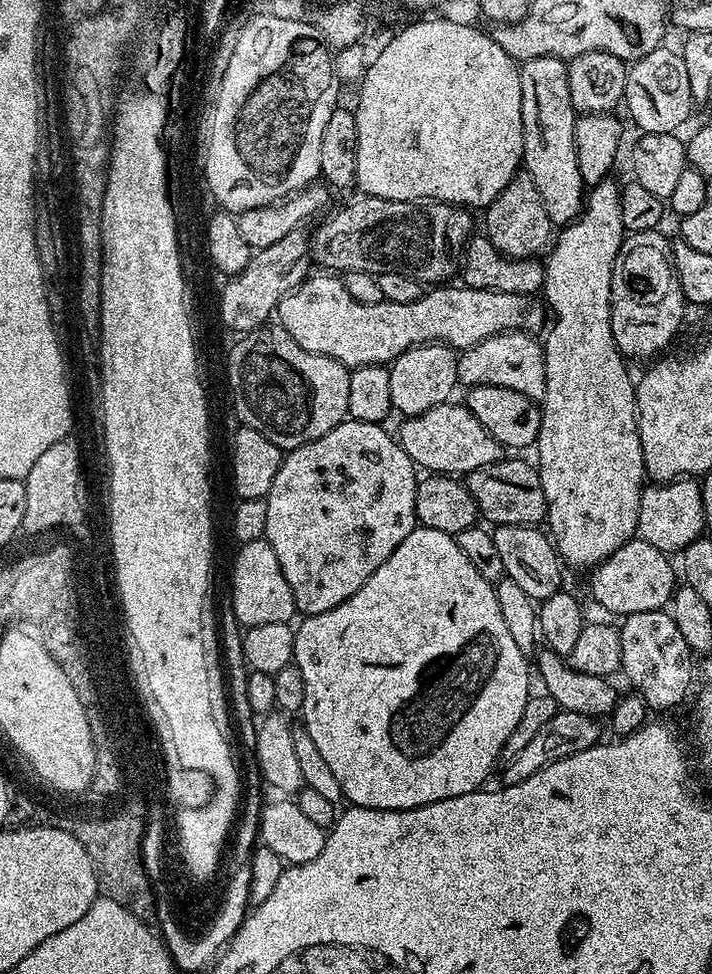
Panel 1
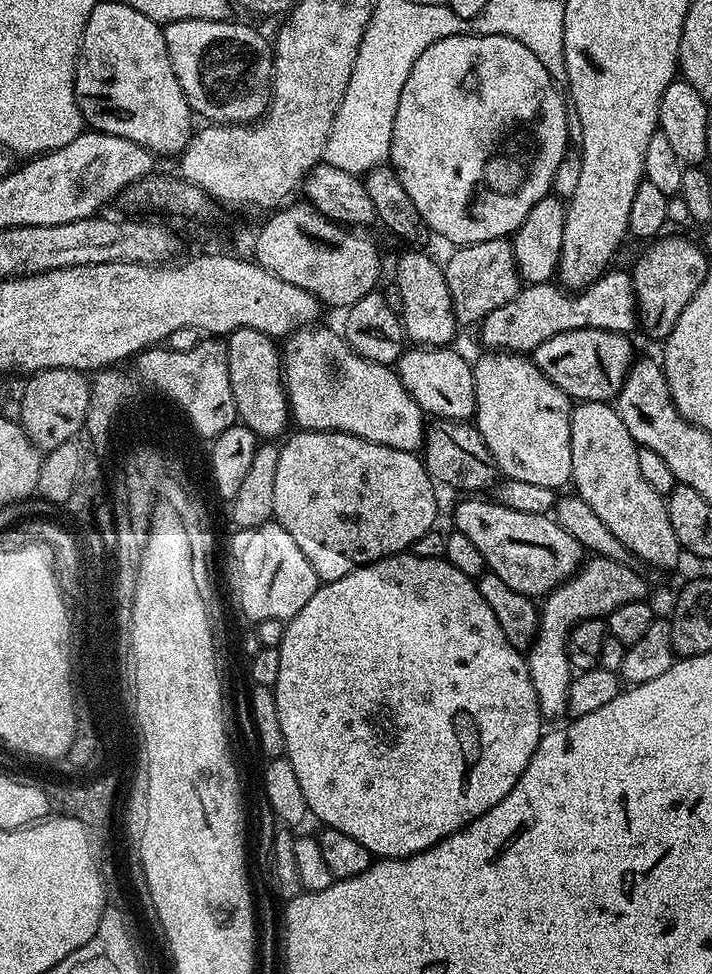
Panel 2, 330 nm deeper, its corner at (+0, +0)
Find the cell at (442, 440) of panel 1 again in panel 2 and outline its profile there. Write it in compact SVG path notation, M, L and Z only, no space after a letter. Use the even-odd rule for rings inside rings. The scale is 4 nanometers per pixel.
M305 326L297 328L291 336L287 337L282 344L282 387L286 393L288 410L295 427L309 432L345 432L351 436L357 436L363 440L369 440L375 444L385 444L394 450L406 450L407 452L419 453L424 447L424 434L426 431L426 413L420 409L418 402L410 398L410 394L402 386L399 375L389 365L370 362L362 358L352 350L347 340L339 331L331 332L328 328L316 328L317 326Z

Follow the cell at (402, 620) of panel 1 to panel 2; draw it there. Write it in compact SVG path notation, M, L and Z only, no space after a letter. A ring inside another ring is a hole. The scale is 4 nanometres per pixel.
M411 554L387 556L384 560L375 560L373 564L364 564L360 568L355 568L353 572L342 578L321 583L310 598L310 602L306 602L306 606L302 606L302 610L298 610L298 614L287 621L279 650L278 682L274 689L276 705L278 706L278 722L282 726L286 758L290 762L290 766L294 766L294 774L298 774L298 782L302 785L302 798L306 798L308 811L313 817L317 816L321 820L321 825L324 828L333 828L342 834L350 834L350 838L354 838L354 842L358 842L358 846L362 846L367 852L371 852L373 857L381 860L401 860L407 856L425 852L430 846L442 842L459 828L466 827L467 824L474 822L482 814L486 814L486 810L498 806L498 802L502 802L502 798L506 798L506 794L510 794L510 790L514 790L518 778L526 770L534 750L540 744L542 715L539 708L539 698L536 696L531 676L528 673L528 661L525 653L508 641L502 626L498 626L498 618L494 618L494 610L490 610L490 606L486 606L486 598L482 598L477 581L473 577L462 574L462 570L454 570L454 566L450 566L448 561L443 558L438 560L418 558Z

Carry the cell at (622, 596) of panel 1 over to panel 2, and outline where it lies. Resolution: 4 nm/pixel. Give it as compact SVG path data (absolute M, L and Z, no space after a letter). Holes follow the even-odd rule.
M464 498L456 508L455 531L466 534L474 546L482 554L487 571L493 572L510 590L521 592L529 598L543 597L552 589L567 580L582 564L582 549L578 541L573 538L555 519L548 514L522 514L518 510L510 510L505 504L480 498Z

